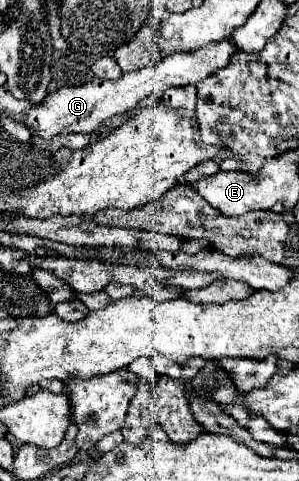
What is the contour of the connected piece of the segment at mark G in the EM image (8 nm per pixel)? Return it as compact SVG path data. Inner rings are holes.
M223 40L221 44L209 44L197 52L187 52L187 54L173 54L169 60L159 60L153 66L141 68L137 72L125 72L119 80L93 80L85 86L63 86L49 96L37 106L33 106L27 112L27 128L41 136L41 138L53 138L63 132L93 132L101 122L113 118L115 114L123 114L127 110L137 108L137 104L155 92L165 92L167 88L173 86L187 86L187 84L197 84L199 80L207 78L209 72L215 72L223 68L229 62L229 56L235 52L233 42Z

